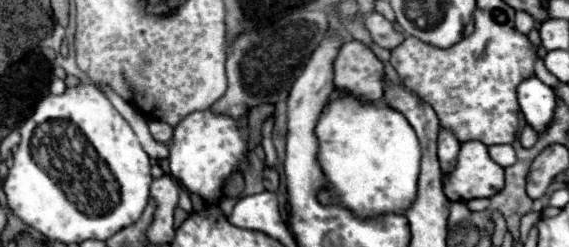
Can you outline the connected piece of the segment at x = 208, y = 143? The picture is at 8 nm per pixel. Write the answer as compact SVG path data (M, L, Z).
M211 110L193 112L183 118L173 128L173 146L169 146L169 162L171 162L171 176L181 180L189 192L199 194L203 200L219 202L223 182L229 174L239 168L247 168L247 142L241 134L241 128L229 116L215 116Z

